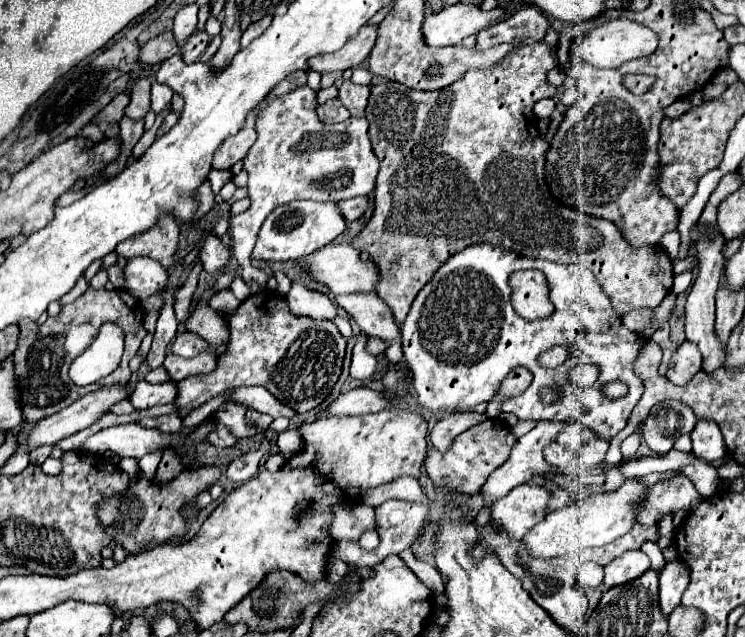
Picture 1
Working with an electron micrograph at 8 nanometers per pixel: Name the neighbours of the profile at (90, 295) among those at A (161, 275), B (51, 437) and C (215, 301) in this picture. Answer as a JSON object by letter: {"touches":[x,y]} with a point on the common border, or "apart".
{"A":{"touches":[132,295]},"B":{"touches":[80,398]},"C":"apart"}

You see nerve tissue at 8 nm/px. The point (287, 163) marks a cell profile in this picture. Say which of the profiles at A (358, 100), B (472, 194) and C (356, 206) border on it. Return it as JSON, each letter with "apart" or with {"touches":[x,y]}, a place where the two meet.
{"A":{"touches":[358,117]},"B":{"touches":[373,152]},"C":{"touches":[352,197]}}

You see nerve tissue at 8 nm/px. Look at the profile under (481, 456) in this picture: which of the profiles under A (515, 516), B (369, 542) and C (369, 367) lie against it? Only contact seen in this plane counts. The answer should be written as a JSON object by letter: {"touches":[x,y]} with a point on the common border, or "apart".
{"A":"apart","B":"apart","C":"apart"}

